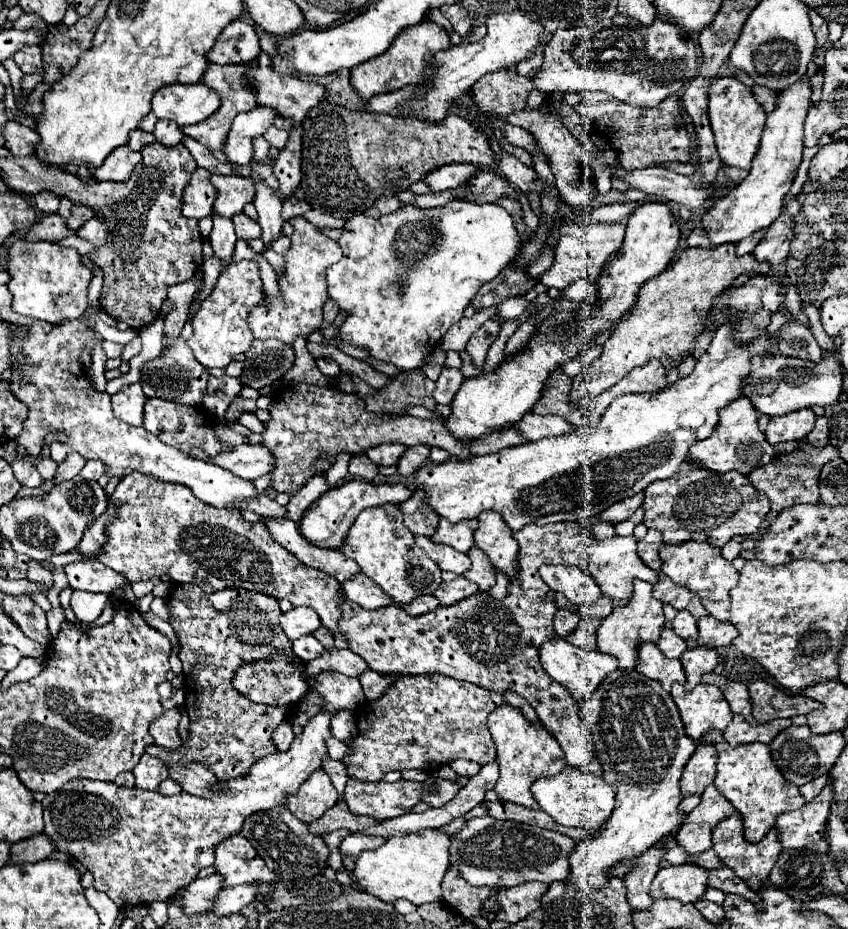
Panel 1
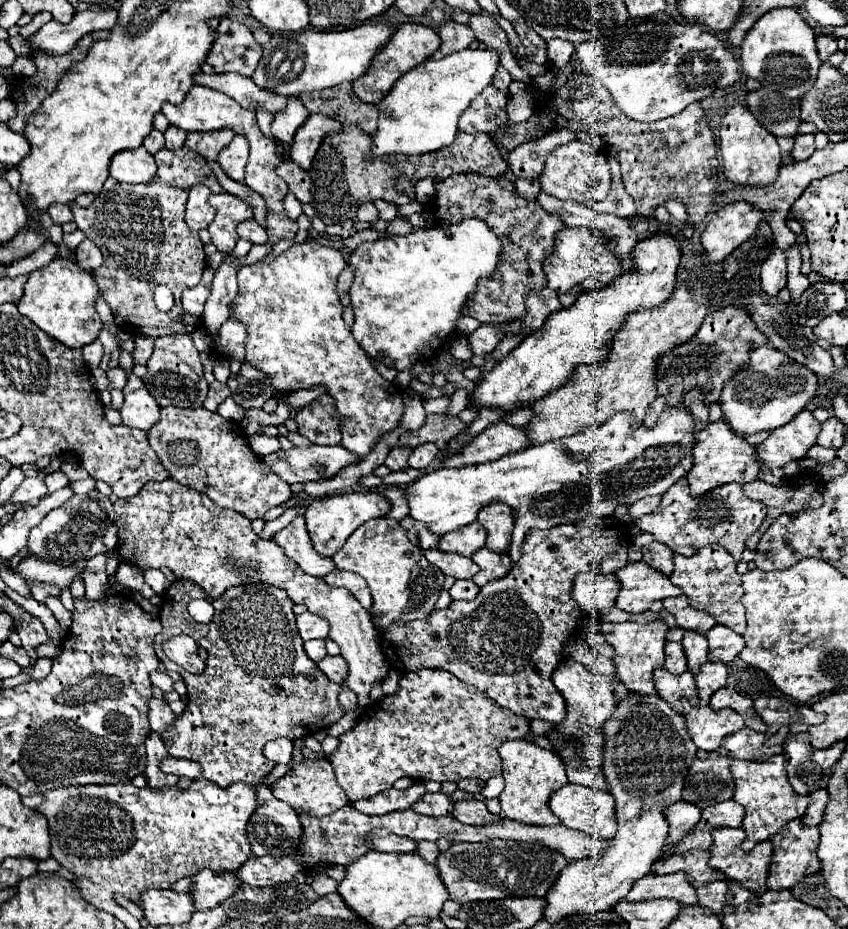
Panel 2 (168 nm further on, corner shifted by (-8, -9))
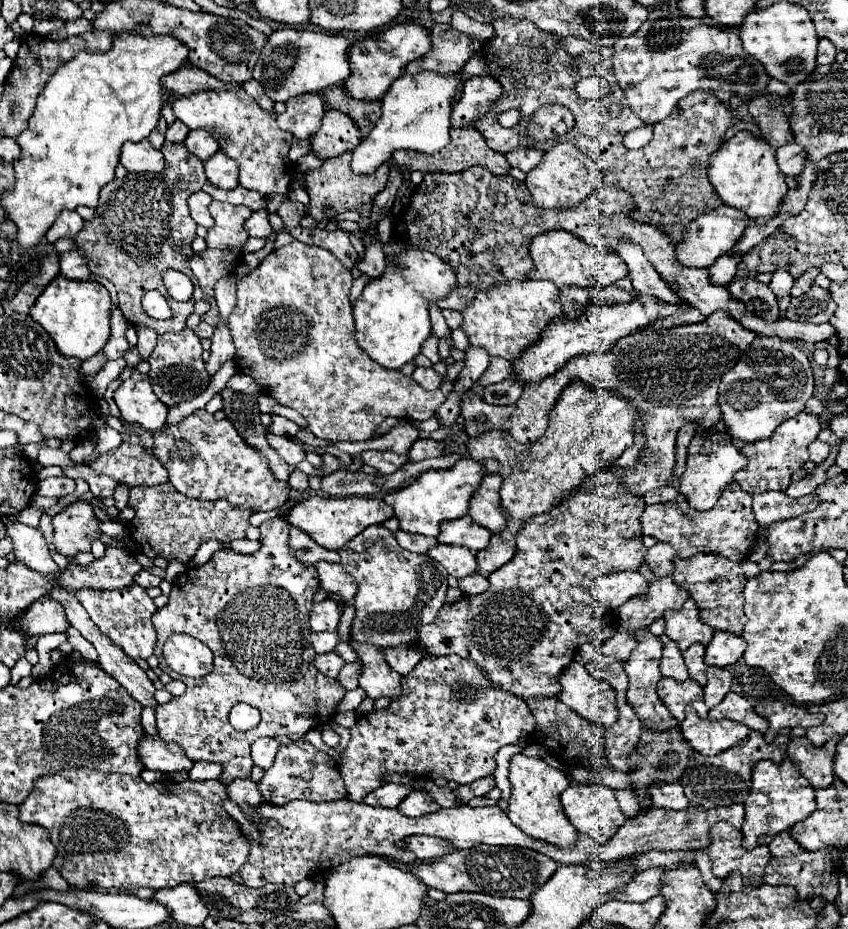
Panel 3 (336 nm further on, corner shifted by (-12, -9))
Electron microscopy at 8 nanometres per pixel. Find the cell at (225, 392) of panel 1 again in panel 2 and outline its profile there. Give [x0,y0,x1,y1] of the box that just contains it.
[203,380,229,410]

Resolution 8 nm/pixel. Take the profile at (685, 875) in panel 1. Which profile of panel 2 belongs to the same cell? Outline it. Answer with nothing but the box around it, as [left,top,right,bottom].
[625,874,697,904]

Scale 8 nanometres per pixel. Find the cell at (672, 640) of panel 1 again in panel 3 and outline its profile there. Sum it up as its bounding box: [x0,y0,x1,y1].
[661,642,687,680]

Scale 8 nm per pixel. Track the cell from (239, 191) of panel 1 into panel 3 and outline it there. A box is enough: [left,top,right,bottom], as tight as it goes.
[191,200,253,296]

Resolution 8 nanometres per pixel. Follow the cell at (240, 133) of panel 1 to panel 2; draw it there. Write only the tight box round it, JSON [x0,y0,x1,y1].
[215,136,249,180]

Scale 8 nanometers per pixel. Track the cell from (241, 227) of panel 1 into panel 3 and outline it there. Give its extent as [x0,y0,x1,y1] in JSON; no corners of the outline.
[245,210,273,240]

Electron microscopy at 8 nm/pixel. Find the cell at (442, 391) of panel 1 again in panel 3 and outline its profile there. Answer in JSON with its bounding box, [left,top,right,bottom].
[229,240,445,442]

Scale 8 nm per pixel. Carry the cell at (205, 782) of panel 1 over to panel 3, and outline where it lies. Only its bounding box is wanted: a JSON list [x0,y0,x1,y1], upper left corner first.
[139,736,193,772]

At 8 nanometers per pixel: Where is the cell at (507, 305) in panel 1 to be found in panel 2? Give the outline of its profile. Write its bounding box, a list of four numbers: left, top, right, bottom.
[469,324,501,356]

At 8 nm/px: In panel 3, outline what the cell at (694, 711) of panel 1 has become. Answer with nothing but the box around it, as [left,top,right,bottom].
[679,708,749,756]

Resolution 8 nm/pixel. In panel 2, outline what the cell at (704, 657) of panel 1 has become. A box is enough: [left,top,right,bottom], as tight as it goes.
[695,662,727,706]

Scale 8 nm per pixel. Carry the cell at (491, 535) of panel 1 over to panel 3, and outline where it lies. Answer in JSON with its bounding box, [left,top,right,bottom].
[469,474,509,534]

